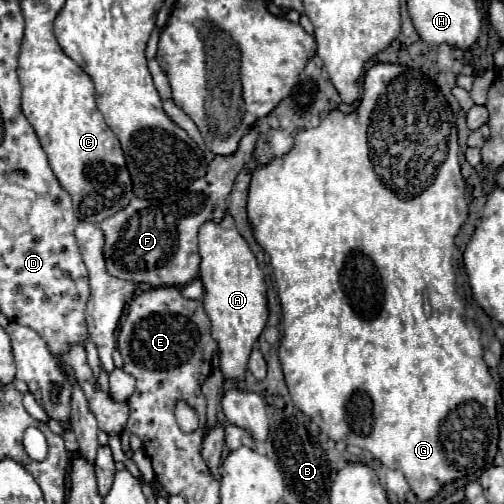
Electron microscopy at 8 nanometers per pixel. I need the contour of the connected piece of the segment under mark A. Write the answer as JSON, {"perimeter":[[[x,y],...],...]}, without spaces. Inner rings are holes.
{"perimeter":[[[228,211],[224,213],[222,221],[206,221],[198,231],[198,241],[204,309],[212,321],[212,337],[218,341],[220,369],[224,377],[244,379],[252,345],[268,321],[264,275],[250,245],[240,235],[234,217]]]}

